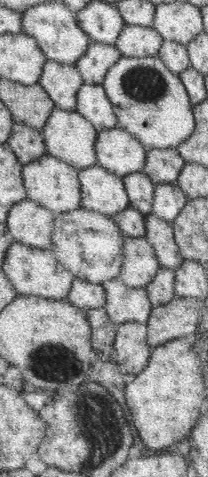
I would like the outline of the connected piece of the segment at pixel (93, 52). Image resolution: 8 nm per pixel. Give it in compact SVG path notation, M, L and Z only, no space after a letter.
M91 42L75 66L84 83L102 86L107 72L121 57L115 45Z

